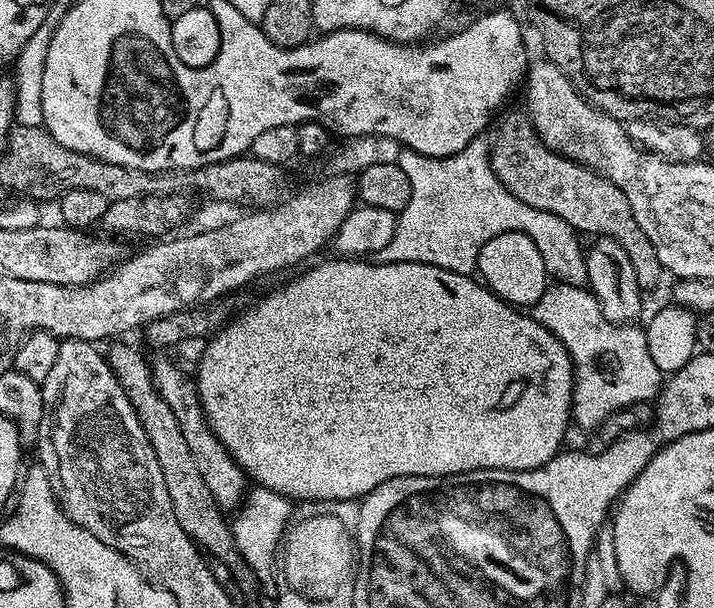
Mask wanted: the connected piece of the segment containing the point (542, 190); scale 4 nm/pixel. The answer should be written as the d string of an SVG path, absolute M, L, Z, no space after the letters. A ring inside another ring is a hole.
M527 115L508 116L500 128L496 141L493 139L490 144L492 169L498 182L502 182L514 198L526 202L526 206L558 214L558 218L575 228L577 233L594 232L597 237L608 237L620 243L629 255L641 289L654 287L662 277L658 250L654 250L654 242L646 238L642 226L638 226L638 218L634 218L634 210L630 208L626 194L594 169L577 160L567 160L546 146Z

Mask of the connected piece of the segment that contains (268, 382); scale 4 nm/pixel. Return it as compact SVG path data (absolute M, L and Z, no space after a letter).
M364 258L331 259L314 265L309 272L294 277L289 284L282 285L277 292L262 297L253 308L248 308L245 312L243 309L238 318L229 320L221 331L215 333L207 341L207 344L209 343L208 349L201 354L200 361L196 364L196 372L194 371L196 393L200 395L200 405L204 407L204 416L212 428L212 433L218 438L218 442L224 444L225 448L228 449L228 453L236 461L237 466L244 469L249 481L256 480L252 482L255 482L259 487L274 490L278 494L287 496L293 502L303 502L305 500L359 501L367 496L369 492L373 492L379 484L390 478L398 478L399 476L457 476L463 472L473 472L483 468L534 470L542 467L546 462L550 462L550 458L554 458L556 453L561 451L563 435L566 434L572 414L574 374L572 373L572 359L566 350L566 346L562 346L562 342L558 342L558 338L554 338L554 334L550 334L550 330L546 330L546 326L539 324L533 316L525 314L521 309L508 304L504 300L499 300L490 289L484 287L479 279L472 276L454 274L450 270L442 270L438 266L419 264L418 262L394 262L393 264L371 262L372 264L367 264L369 261Z

